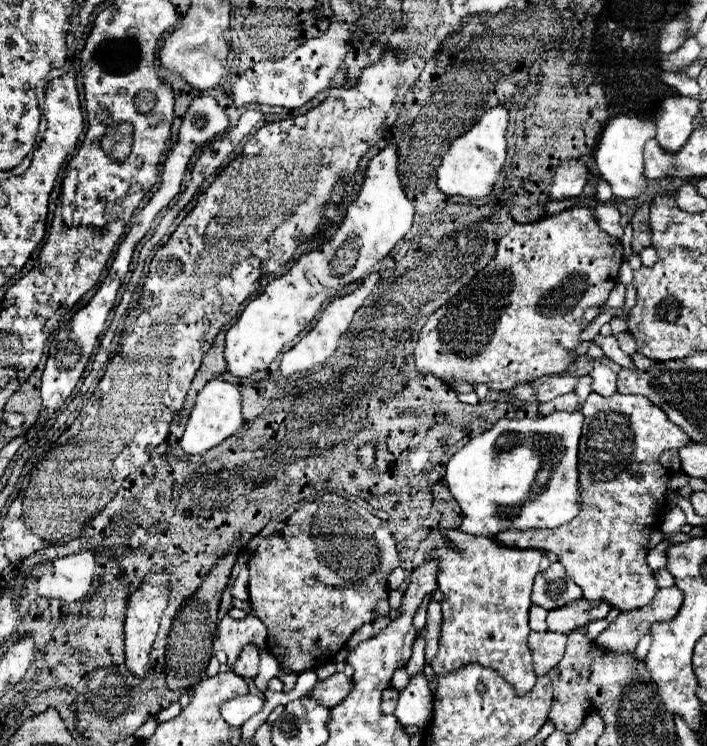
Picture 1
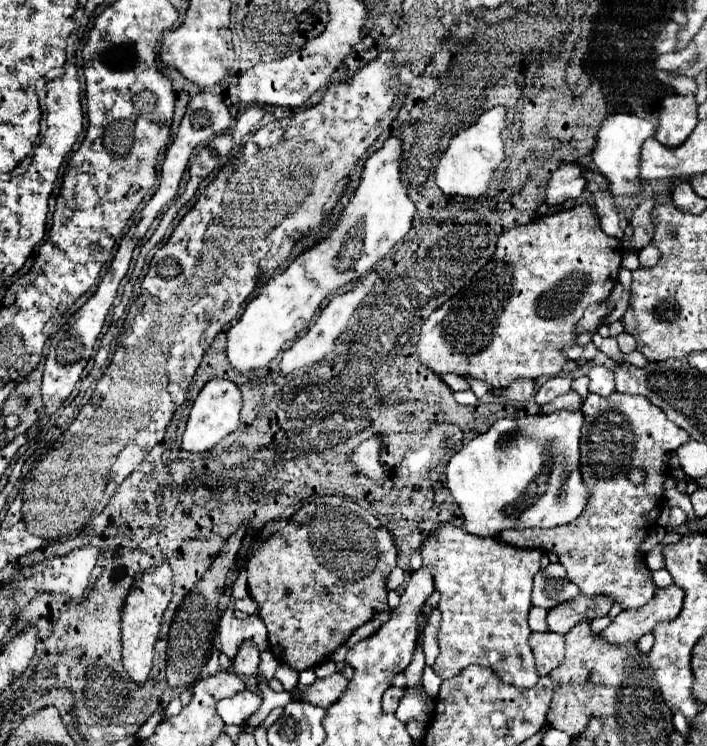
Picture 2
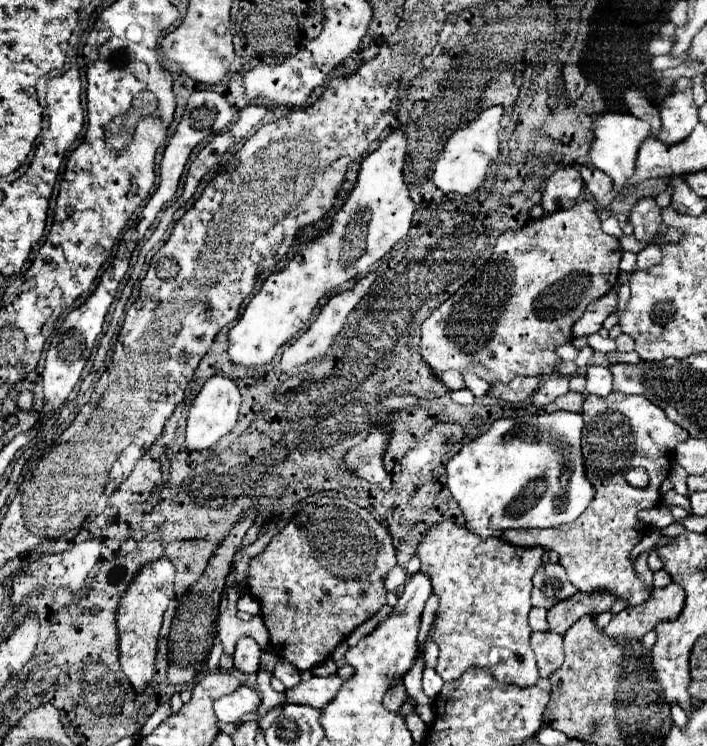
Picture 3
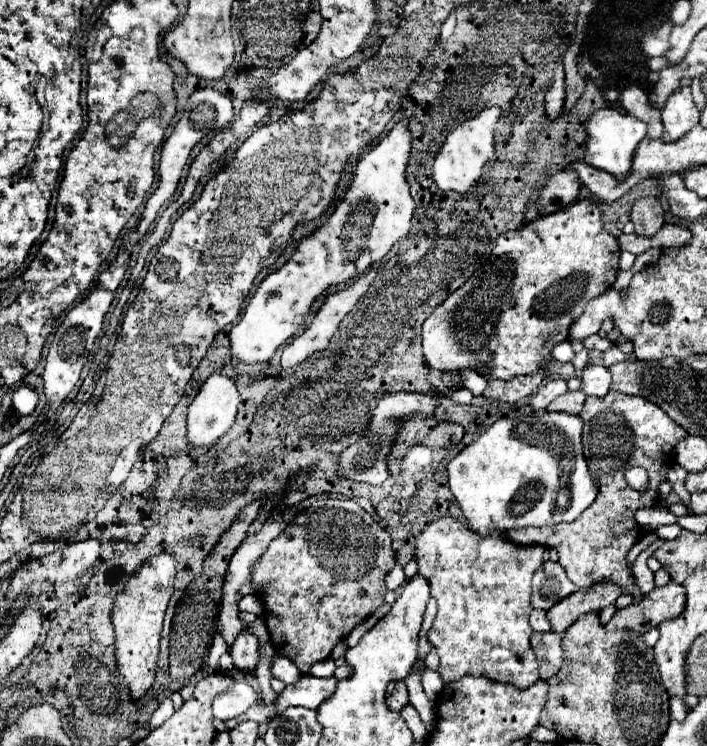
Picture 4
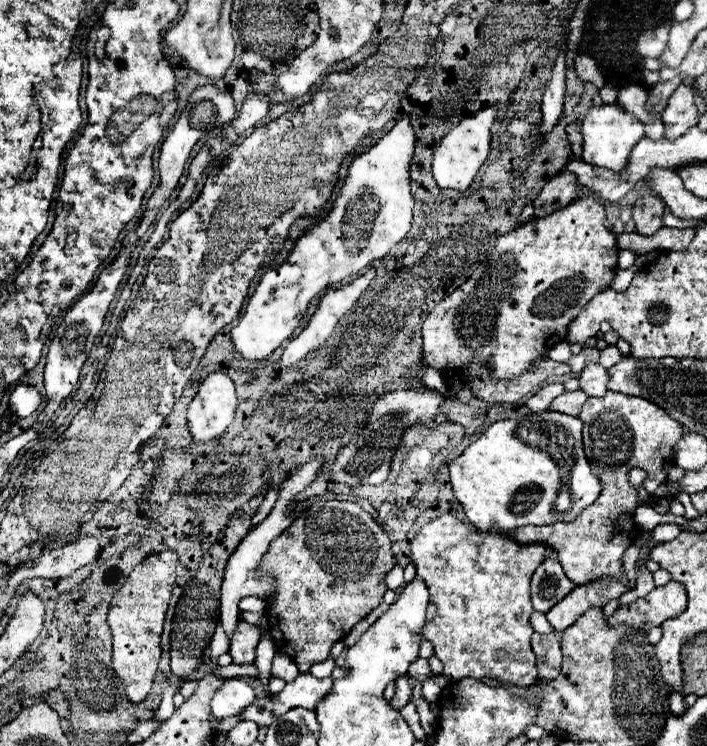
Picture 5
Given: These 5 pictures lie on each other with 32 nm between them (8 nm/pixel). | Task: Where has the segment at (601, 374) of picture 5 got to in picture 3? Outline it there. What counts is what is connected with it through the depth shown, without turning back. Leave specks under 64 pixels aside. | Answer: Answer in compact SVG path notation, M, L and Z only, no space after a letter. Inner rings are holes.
M588 366L586 392L596 396L608 396L612 392L612 372L606 366Z

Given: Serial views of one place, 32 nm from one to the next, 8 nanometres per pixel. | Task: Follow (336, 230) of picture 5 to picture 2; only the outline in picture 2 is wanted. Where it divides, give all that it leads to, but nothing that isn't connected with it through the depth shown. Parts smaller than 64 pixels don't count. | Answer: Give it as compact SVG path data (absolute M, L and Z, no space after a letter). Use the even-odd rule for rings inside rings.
M396 136L388 138L382 150L366 160L360 186L344 208L334 232L314 248L302 252L282 274L270 278L262 292L248 302L240 320L226 332L226 356L232 370L248 374L266 368L288 342L296 340L302 330L308 330L326 298L342 288L342 284L370 272L408 234L416 208L400 182L400 154L400 140Z

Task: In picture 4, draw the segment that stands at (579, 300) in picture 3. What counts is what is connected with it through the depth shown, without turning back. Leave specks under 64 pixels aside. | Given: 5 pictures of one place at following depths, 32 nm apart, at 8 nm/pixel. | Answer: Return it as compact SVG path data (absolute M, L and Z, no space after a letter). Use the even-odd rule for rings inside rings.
M592 200L574 202L554 214L526 222L522 228L498 236L484 266L450 294L422 324L422 352L430 368L474 370L486 380L512 380L520 374L536 374L554 362L552 348L568 340L570 326L580 318L584 306L604 294L616 280L620 244L602 230L602 210Z

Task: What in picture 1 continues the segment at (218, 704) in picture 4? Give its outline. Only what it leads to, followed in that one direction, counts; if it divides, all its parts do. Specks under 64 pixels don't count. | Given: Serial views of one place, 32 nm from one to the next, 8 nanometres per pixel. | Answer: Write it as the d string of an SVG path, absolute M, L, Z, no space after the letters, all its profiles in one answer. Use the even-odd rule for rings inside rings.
M248 694L248 696L238 696L236 700L224 702L224 708L220 712L224 720L228 720L228 724L240 728L250 716L258 714L262 708L264 708L264 698L258 694Z

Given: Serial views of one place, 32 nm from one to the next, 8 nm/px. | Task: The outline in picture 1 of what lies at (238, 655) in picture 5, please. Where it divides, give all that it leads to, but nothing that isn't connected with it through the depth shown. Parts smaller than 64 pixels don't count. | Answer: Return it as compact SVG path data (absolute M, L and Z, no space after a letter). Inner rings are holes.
M248 644L244 648L244 652L240 654L240 660L236 662L234 672L242 678L248 678L248 680L252 680L258 674L258 650L254 646Z

